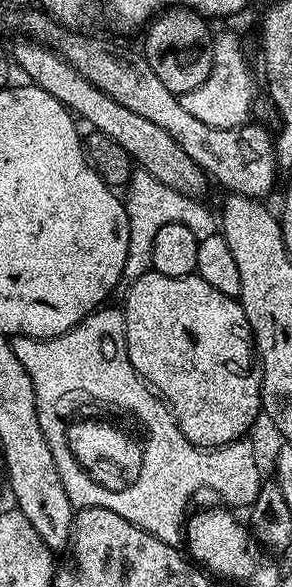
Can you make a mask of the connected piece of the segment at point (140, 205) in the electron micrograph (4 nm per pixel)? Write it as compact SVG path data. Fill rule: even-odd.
M142 171L131 174L129 184L126 186L125 204L127 206L127 218L129 219L129 255L125 259L125 271L123 281L130 283L136 281L143 273L151 269L151 248L153 239L165 223L181 223L197 235L197 239L209 239L211 233L216 232L217 221L211 218L211 213L203 203L181 203L181 198L173 187L165 187L153 179L153 175ZM183 204L183 205L179 205Z

